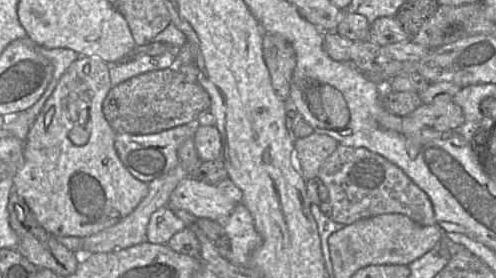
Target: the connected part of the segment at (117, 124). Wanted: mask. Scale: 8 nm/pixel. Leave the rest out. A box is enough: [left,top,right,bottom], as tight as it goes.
[103,66,211,135]

